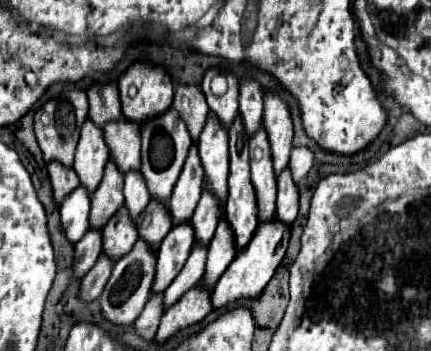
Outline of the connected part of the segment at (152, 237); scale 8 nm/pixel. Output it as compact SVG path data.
M150 203L146 211L136 221L138 237L148 243L150 251L158 251L162 239L172 229L170 217L166 215L166 207L158 207L158 203Z

